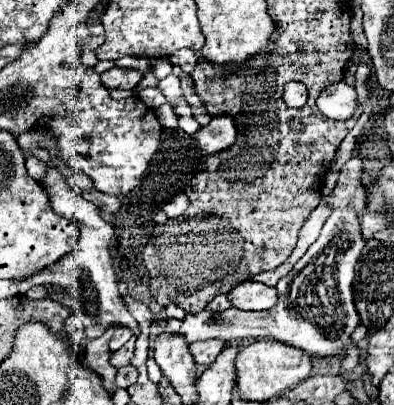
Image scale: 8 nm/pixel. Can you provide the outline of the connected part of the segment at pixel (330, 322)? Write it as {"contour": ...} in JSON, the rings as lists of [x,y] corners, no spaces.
{"contour":[[[335,208],[325,220],[319,238],[309,246],[293,270],[277,282],[279,300],[273,308],[261,312],[235,310],[233,306],[221,312],[201,310],[201,314],[187,314],[181,326],[185,340],[219,338],[225,342],[241,338],[273,338],[287,346],[295,346],[309,356],[333,358],[345,352],[353,330],[359,326],[359,312],[353,302],[355,264],[365,246],[359,216],[353,208]]]}

